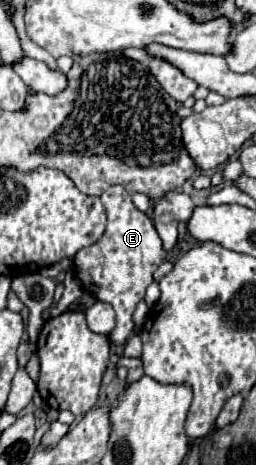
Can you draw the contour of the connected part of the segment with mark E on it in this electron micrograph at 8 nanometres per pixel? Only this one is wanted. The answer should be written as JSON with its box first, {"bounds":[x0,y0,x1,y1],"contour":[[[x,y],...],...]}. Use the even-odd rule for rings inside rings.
{"bounds":[74,185,166,345],"contour":[[[114,185],[102,193],[102,203],[108,215],[108,225],[102,239],[90,247],[80,249],[74,255],[74,273],[82,283],[82,289],[104,303],[110,303],[116,313],[116,327],[108,335],[108,343],[124,345],[134,329],[132,313],[138,301],[144,299],[146,287],[154,281],[152,273],[166,259],[166,251],[162,249],[162,241],[148,219],[146,213],[138,211],[132,203],[130,193],[122,189],[122,185]]]}

